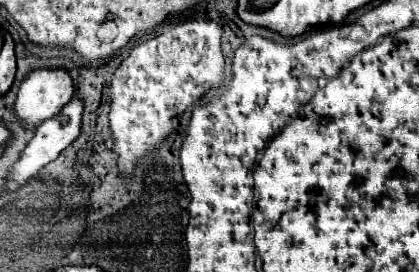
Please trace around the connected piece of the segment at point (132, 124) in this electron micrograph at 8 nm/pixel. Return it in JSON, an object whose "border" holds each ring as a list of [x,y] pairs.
{"border":[[[186,19],[178,25],[174,25],[168,33],[134,47],[130,55],[118,65],[112,77],[112,111],[110,111],[110,129],[114,147],[112,151],[118,153],[118,169],[124,175],[130,175],[136,167],[136,161],[156,149],[168,133],[178,127],[180,115],[194,103],[194,99],[200,99],[206,91],[218,87],[224,81],[224,57],[220,49],[220,35],[222,29],[212,19]]]}

